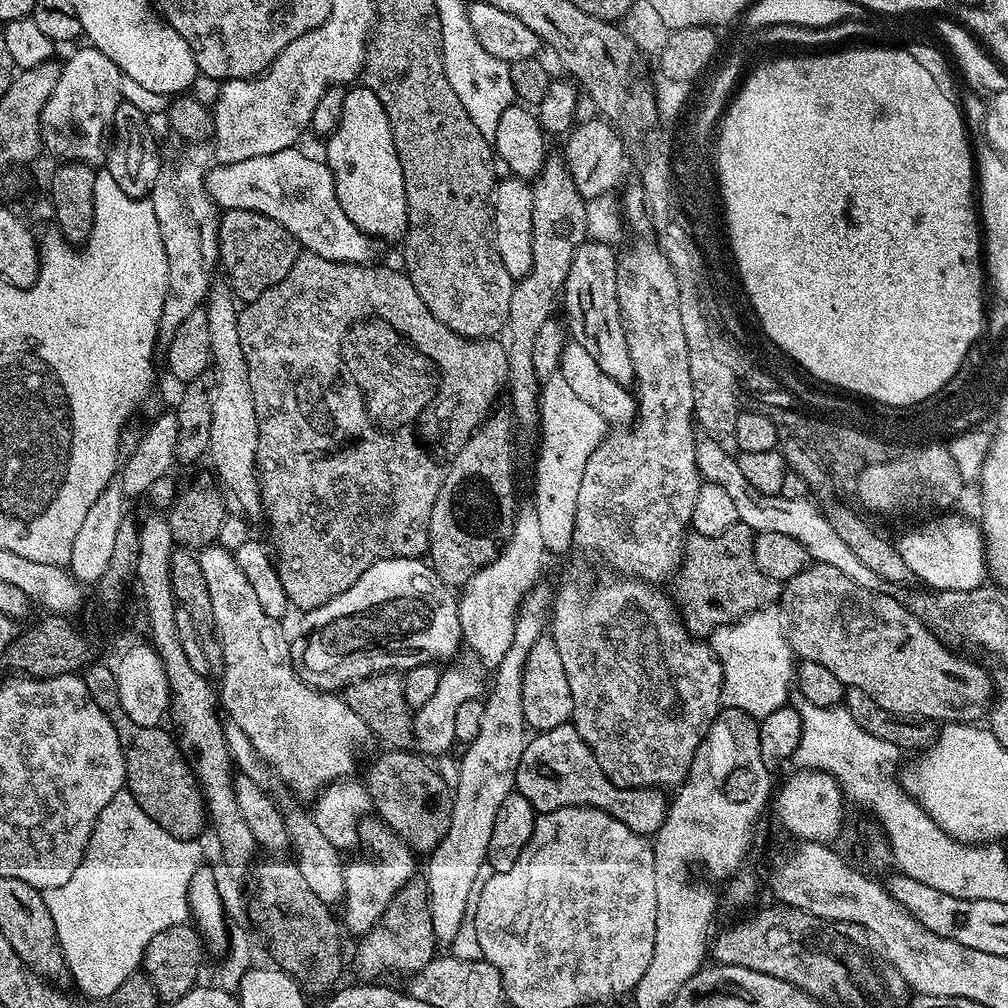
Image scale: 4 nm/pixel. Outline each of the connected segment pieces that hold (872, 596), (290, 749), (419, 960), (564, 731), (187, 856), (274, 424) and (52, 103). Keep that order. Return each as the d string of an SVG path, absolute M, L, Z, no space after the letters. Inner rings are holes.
M812 562L802 574L794 574L794 578L783 581L778 604L784 607L782 620L793 653L800 660L826 666L845 688L857 688L870 694L882 710L890 710L896 716L944 724L970 724L987 717L994 699L994 680L989 672L987 674L970 660L955 656L917 613L916 617L884 590L863 588L854 578L846 578L842 570Z
M219 546L199 549L198 559L202 566L202 578L206 578L206 590L210 590L210 606L214 606L214 622L216 623L216 637L220 640L222 646L222 658L224 659L224 671L218 680L218 700L228 711L227 719L231 723L242 726L242 734L246 734L246 738L250 738L250 742L254 746L254 750L260 757L268 763L272 768L275 779L280 780L292 792L297 792L300 796L315 797L325 785L331 784L332 781L341 778L348 778L353 775L352 772L356 768L356 747L370 740L370 733L366 722L362 722L362 718L358 718L358 714L354 714L354 710L350 710L350 706L344 700L343 695L337 694L335 691L320 691L307 685L306 682L300 680L295 672L295 666L292 665L292 646L289 637L284 637L281 621L270 618L270 614L266 614L266 610L262 610L258 597L254 595L254 589L250 587L250 582L246 582L246 574L242 574L242 570L238 566L235 555L227 552L226 549Z
M414 878L398 890L384 912L384 919L363 933L360 945L356 948L356 972L360 978L376 978L383 968L392 972L411 974L422 970L437 955L436 935L430 922L428 909L428 881Z
M570 722L562 726L554 726L554 730L549 732L536 732L527 741L522 754L522 762L518 762L515 791L520 792L522 798L526 798L526 802L530 802L530 806L536 809L537 813L559 808L597 808L618 818L618 822L630 826L630 830L634 830L639 836L649 838L655 836L668 814L669 801L661 789L620 788L614 782L610 782L610 778L600 769L590 746L586 746L586 742Z
M127 790L114 794L114 798L106 802L106 810L98 814L82 862L78 870L74 870L70 882L44 892L46 910L50 910L50 918L54 918L54 930L64 952L65 969L89 1001L107 1001L108 996L126 982L126 978L141 971L150 938L189 919L190 882L202 866L198 845L196 840L183 840L166 834L166 830L162 830L154 818L147 816Z
M302 254L294 262L294 266L290 270L290 274L286 274L286 278L282 278L282 282L278 282L274 286L270 286L270 290L266 290L266 294L258 294L258 298L247 301L239 309L236 321L238 322L238 338L242 338L242 354L246 354L246 370L250 370L250 390L254 394L254 414L258 418L258 450L256 451L256 470L260 477L260 503L262 505L263 519L268 519L268 528L272 531L272 544L276 547L274 550L274 560L278 565L278 571L282 578L282 590L286 590L286 598L289 605L293 609L301 608L301 613L308 613L315 608L322 606L324 603L330 602L331 599L337 598L343 591L349 590L350 586L361 578L366 572L380 559L392 559L395 556L402 558L414 559L423 557L428 551L428 527L430 526L430 510L434 510L434 502L438 498L438 490L442 486L442 482L448 473L448 465L452 463L452 459L458 454L458 450L462 450L462 446L466 446L466 442L474 435L477 426L482 423L489 415L492 403L496 400L496 391L505 387L508 379L508 350L503 343L499 344L499 339L485 338L483 340L468 340L465 336L460 336L454 330L450 330L450 326L444 326L442 322L438 322L438 318L434 318L434 314L430 314L430 310L426 306L426 302L422 302L422 298L418 298L418 290L414 290L412 283L408 281L407 275L403 271L395 272L392 268L372 268L371 263L367 264L347 264L346 262L338 262L330 258L322 258L315 254ZM400 300L408 300L410 312L414 312L414 328L428 328L428 332L420 332L420 336L424 338L424 344L418 346L420 356L414 358L410 356L410 360L416 360L420 364L412 364L408 366L406 356L400 360L400 366L386 366L386 358L382 348L364 348L364 344L360 344L360 318L362 316L374 316L376 312L388 312L388 306L392 306L392 310L398 310Z
M85 46L80 48L68 61L63 61L58 86L54 86L54 94L46 102L40 115L40 139L46 152L60 162L75 162L77 164L99 165L106 156L106 137L110 132L110 121L116 107L122 103L120 96L120 80L122 73L106 54L96 48Z

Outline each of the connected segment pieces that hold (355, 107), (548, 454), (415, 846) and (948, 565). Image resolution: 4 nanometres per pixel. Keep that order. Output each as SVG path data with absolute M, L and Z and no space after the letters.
M352 86L344 92L341 121L326 143L326 163L334 178L338 202L342 210L346 210L346 218L368 236L399 241L408 231L402 166L398 162L390 118L386 118L386 110L382 102L378 102L374 90Z
M559 374L543 381L538 401L538 429L542 442L540 444L540 458L536 462L536 501L534 507L538 514L538 527L542 534L542 546L545 553L564 552L573 547L574 512L578 510L578 486L582 483L582 474L586 471L586 461L590 454L604 440L606 435L606 421L594 406L586 406L574 390L570 390L570 382Z
M384 750L366 777L375 815L417 854L430 854L442 842L452 813L453 789L427 763L412 750Z
M936 514L936 515L933 515L931 518L925 519L923 522L920 522L920 523L925 522L925 524L920 524L917 526L917 528L912 528L909 530L909 532L902 533L900 536L900 541L895 541L894 547L898 550L898 554L902 558L902 562L906 562L906 566L908 567L909 573L911 573L913 577L917 576L917 578L922 580L924 583L930 584L931 589L937 590L939 592L945 592L946 590L958 590L959 592L965 592L966 590L974 590L975 588L981 587L981 585L985 583L986 577L988 576L988 559L986 559L984 556L984 534L983 534L981 525L977 523L975 519L972 519L973 520L972 521L972 520L967 520L967 518L964 516L952 516L952 515L956 515L956 514Z

